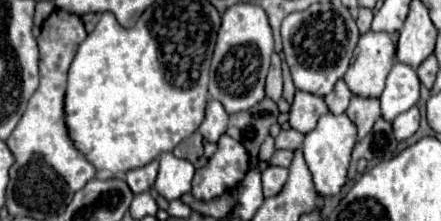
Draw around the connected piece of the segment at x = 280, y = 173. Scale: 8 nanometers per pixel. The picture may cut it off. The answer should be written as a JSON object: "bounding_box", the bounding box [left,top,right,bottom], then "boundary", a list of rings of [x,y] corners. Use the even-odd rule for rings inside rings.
{"bounding_box":[262,167,288,197],"boundary":[[[266,167],[262,171],[262,189],[264,189],[264,197],[274,197],[282,191],[282,187],[286,185],[288,179],[288,169],[286,167]]]}

